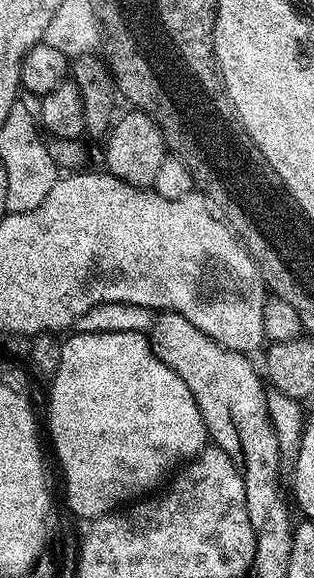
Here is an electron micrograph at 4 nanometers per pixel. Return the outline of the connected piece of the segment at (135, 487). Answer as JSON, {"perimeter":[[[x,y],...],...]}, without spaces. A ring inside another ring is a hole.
{"perimeter":[[[76,332],[60,345],[60,361],[58,370],[51,373],[52,393],[48,396],[48,432],[52,435],[52,444],[56,447],[56,456],[60,459],[60,468],[64,471],[64,492],[68,495],[68,508],[73,517],[86,522],[89,516],[96,512],[106,514],[104,508],[112,508],[116,500],[124,500],[124,496],[132,496],[132,492],[144,492],[148,484],[156,484],[156,476],[164,472],[164,468],[172,468],[176,460],[194,458],[209,443],[208,427],[204,424],[202,414],[198,410],[198,402],[194,402],[194,394],[152,352],[152,341],[143,332]]]}

